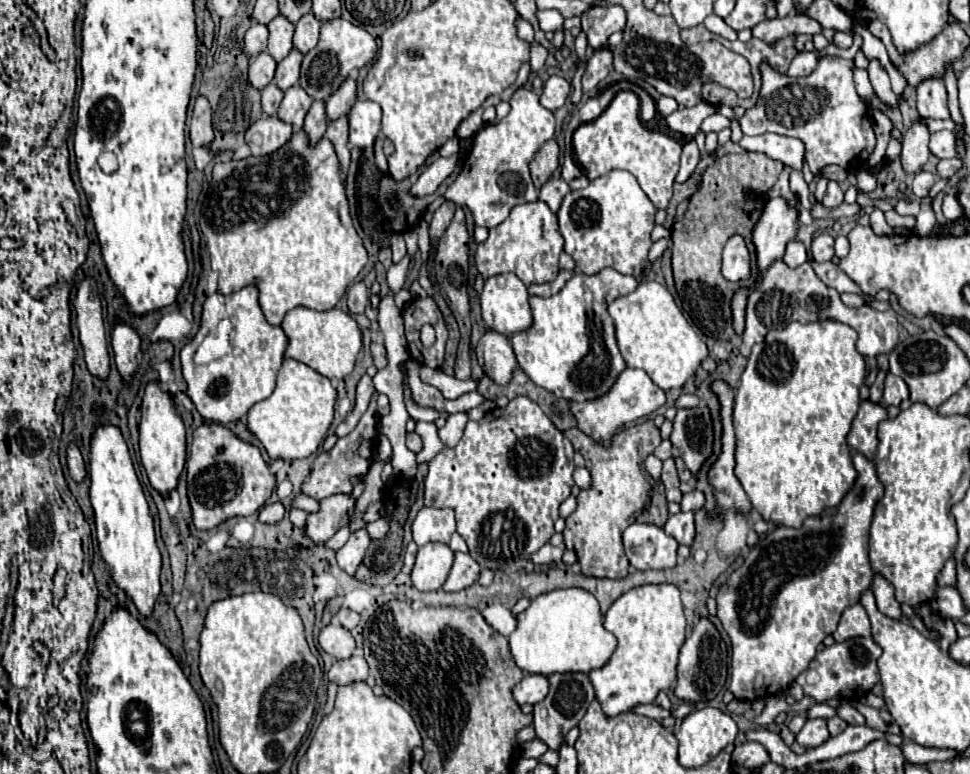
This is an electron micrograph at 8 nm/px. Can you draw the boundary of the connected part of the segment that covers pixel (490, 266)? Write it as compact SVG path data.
M530 202L514 206L510 216L496 228L490 230L486 242L478 244L476 250L476 268L482 278L490 278L504 272L514 272L526 286L546 284L558 274L558 256L564 248L564 240L558 230L556 214L546 208L546 204Z

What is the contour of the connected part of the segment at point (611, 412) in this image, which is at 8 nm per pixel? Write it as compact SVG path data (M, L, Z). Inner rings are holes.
M626 368L618 374L618 380L612 384L606 396L600 396L598 400L584 400L584 402L570 400L568 406L570 406L570 414L574 416L578 428L594 442L600 442L604 448L610 448L612 438L620 432L624 424L652 414L654 410L664 406L664 402L666 402L664 390L660 390L644 370Z

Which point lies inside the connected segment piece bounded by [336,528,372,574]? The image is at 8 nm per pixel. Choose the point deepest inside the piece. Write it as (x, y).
(352, 553)

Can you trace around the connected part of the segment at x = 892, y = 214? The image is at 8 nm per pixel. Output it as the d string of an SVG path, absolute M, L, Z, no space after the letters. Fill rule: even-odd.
M894 208L892 210L888 210L886 212L886 222L888 222L888 226L892 226L892 228L914 228L914 224L916 224L916 218L914 216L900 216Z

